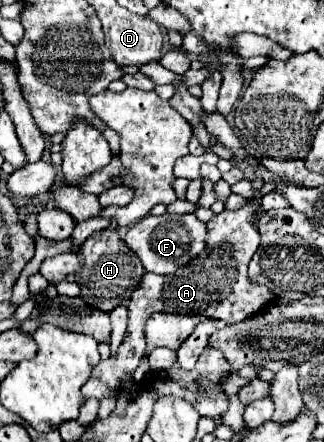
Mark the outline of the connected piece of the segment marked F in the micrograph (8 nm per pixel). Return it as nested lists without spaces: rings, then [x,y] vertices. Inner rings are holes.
[[[167,214],[145,216],[135,226],[131,226],[123,238],[123,242],[141,258],[145,272],[171,274],[171,272],[175,272],[175,268],[193,260],[191,256],[197,256],[199,252],[203,252],[203,244],[207,238],[207,226],[203,222],[199,222],[195,214],[183,214],[183,216],[169,218],[169,220],[167,218],[169,218]]]

